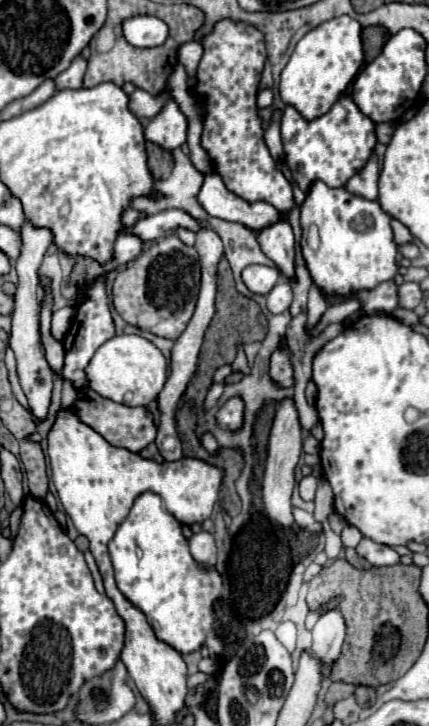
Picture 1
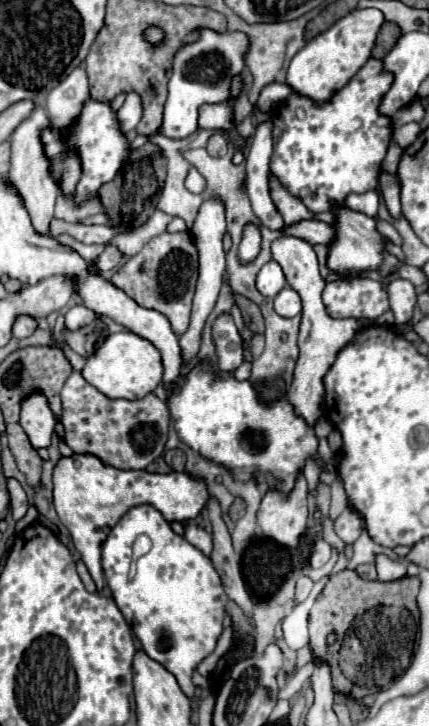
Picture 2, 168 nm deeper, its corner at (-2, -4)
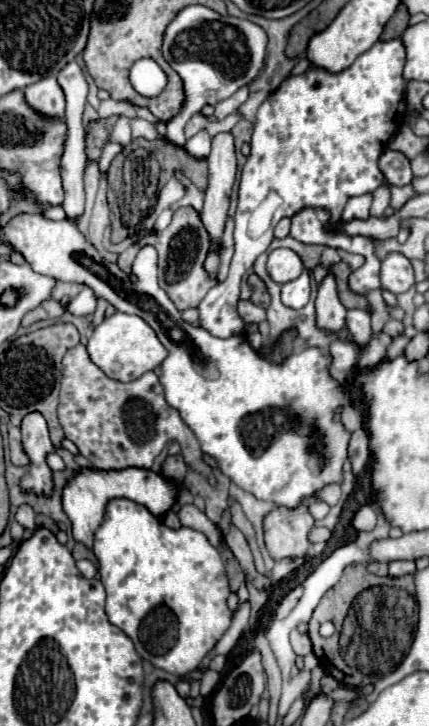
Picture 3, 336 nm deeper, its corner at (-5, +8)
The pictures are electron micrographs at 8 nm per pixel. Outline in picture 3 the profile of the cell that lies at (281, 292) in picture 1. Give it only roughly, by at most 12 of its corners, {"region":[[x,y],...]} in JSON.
{"region":[[303,272],[281,286],[289,308],[303,308],[311,296],[311,278]]}

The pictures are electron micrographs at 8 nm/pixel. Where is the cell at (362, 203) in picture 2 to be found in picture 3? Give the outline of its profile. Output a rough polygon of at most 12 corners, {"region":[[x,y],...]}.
{"region":[[371,194],[347,202],[341,220],[367,220]]}

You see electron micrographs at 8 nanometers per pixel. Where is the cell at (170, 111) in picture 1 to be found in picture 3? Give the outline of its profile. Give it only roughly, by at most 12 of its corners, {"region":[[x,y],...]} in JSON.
{"region":[[193,4],[163,36],[185,102],[187,120],[249,86],[265,64],[257,24]]}

